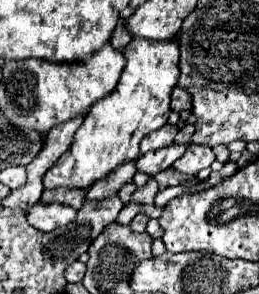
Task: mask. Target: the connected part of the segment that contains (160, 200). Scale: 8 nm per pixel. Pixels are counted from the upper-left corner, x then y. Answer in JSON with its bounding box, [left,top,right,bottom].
[154,185,190,207]

